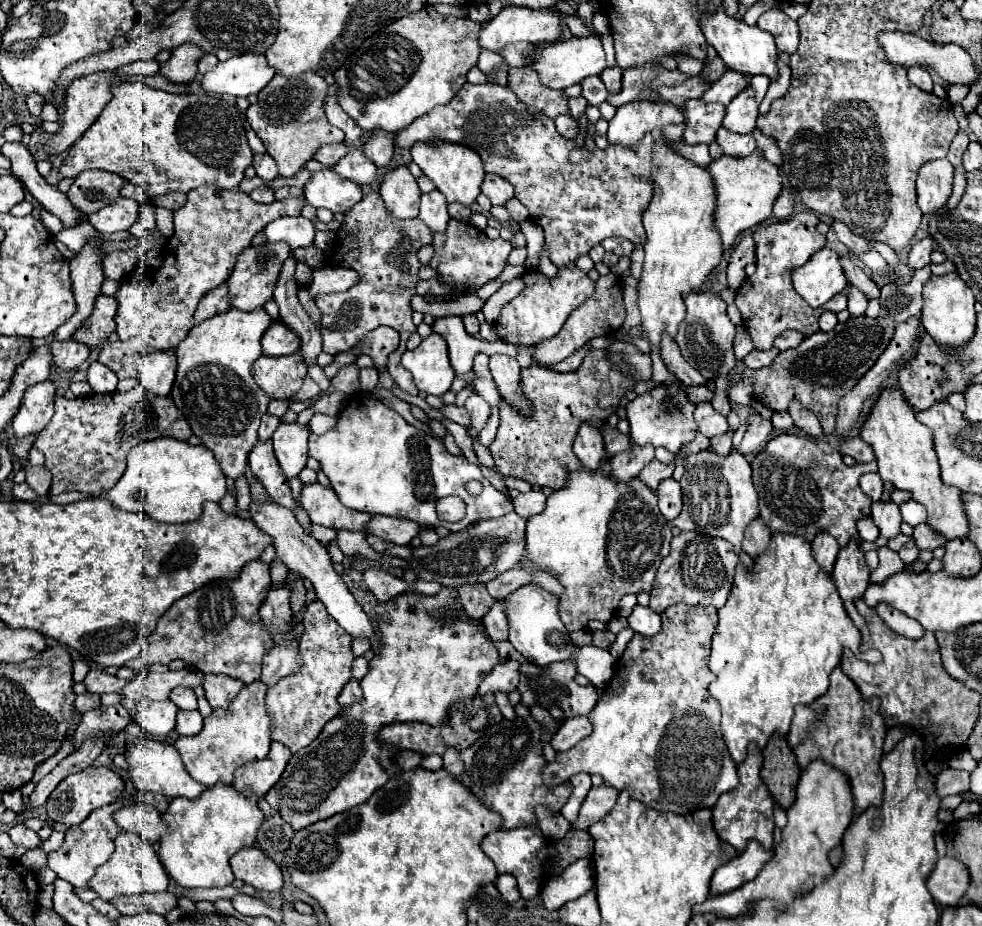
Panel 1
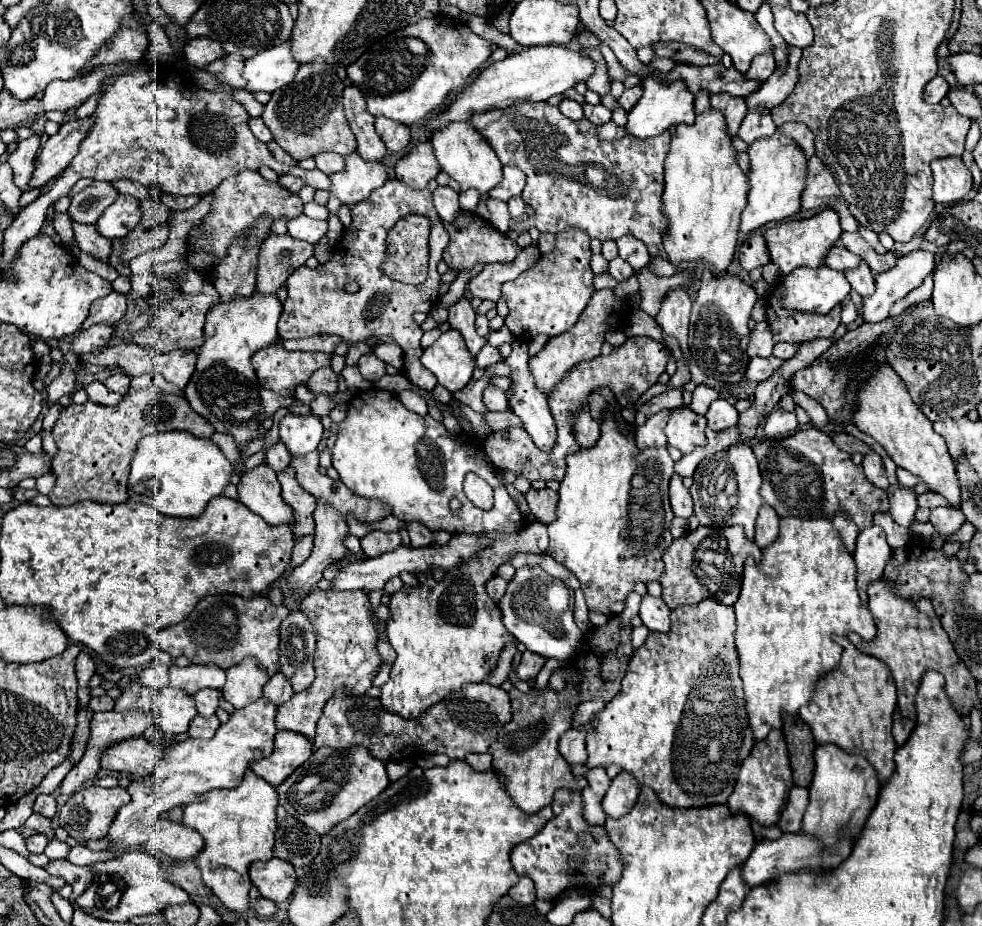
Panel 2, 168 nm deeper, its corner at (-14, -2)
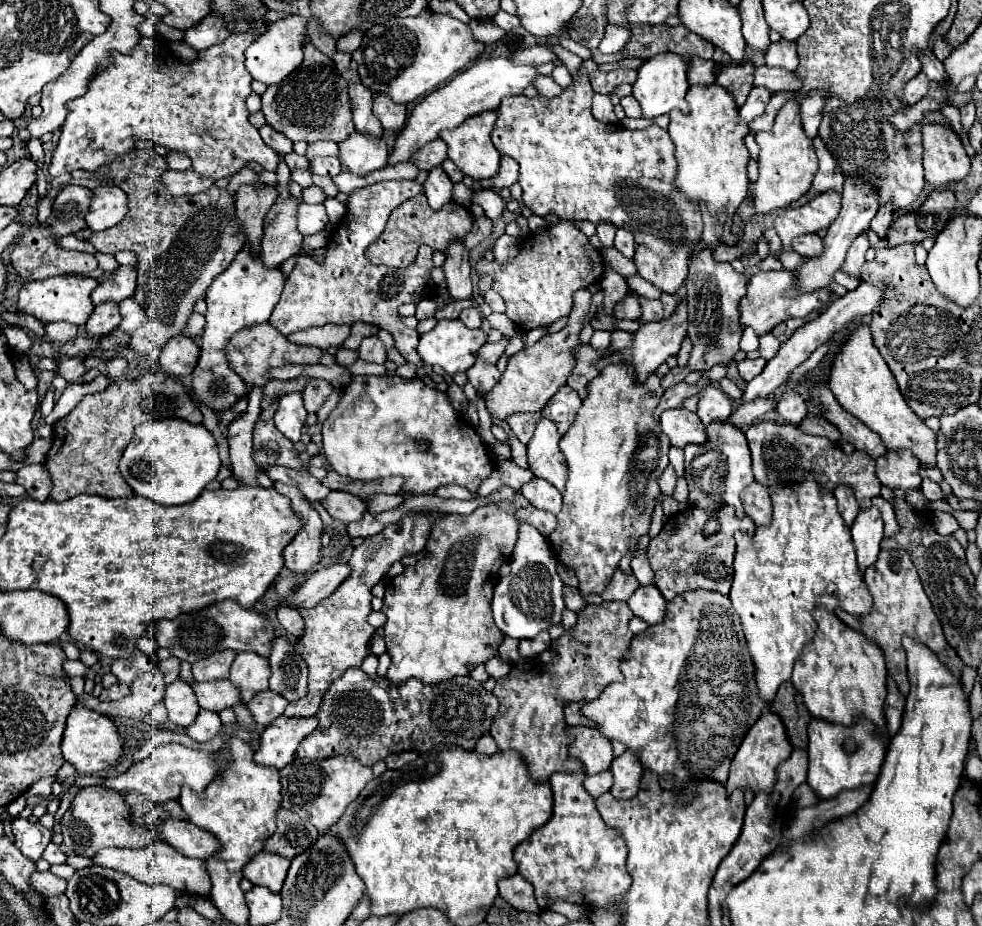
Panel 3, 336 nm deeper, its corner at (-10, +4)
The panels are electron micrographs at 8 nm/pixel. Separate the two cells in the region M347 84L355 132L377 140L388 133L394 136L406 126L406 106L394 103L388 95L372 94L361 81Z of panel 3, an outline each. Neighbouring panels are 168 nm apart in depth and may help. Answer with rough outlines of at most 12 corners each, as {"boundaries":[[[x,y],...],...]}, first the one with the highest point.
{"boundaries":[[[361,81],[347,84],[355,132],[384,138],[374,94]],[[388,95],[373,96],[374,116],[384,134],[406,126],[407,107]]]}

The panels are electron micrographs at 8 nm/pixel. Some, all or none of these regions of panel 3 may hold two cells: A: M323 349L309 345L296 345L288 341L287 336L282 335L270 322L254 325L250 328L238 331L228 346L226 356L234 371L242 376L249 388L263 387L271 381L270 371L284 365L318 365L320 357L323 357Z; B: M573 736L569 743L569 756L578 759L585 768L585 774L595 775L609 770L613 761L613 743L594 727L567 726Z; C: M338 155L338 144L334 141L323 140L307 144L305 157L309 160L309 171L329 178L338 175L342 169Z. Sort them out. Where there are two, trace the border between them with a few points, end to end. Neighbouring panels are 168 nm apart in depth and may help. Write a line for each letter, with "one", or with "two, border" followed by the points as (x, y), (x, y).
A: one
B: one
C: two, border (336, 156), (315, 155), (309, 160)

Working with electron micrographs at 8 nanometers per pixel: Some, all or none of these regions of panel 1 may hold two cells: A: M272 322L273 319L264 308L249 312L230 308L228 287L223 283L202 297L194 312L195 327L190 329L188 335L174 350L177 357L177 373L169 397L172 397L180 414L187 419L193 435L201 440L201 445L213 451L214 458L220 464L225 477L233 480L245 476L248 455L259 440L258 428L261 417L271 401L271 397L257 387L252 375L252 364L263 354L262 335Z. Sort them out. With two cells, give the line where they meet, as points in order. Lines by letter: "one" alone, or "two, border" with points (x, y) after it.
A: two, border (230, 308), (220, 314), (214, 314), (195, 326)

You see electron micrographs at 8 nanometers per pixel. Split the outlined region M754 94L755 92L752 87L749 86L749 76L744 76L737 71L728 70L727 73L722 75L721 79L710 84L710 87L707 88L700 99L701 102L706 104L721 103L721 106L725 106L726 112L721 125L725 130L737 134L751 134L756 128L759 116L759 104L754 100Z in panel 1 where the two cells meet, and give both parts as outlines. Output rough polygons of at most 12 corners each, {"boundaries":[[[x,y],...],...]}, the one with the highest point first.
{"boundaries":[[[728,70],[700,99],[728,106],[747,89],[749,76]],[[751,86],[725,106],[722,127],[751,134],[759,104]]]}

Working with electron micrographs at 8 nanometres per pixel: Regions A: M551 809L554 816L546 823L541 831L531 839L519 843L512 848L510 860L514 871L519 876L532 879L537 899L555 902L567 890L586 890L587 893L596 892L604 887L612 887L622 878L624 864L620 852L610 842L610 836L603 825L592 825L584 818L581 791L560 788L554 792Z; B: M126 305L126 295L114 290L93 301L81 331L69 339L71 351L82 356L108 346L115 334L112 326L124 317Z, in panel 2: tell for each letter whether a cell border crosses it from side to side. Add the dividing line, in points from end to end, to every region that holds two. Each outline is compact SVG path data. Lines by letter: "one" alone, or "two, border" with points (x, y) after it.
A: one
B: two, border (112, 325), (98, 322), (81, 330)

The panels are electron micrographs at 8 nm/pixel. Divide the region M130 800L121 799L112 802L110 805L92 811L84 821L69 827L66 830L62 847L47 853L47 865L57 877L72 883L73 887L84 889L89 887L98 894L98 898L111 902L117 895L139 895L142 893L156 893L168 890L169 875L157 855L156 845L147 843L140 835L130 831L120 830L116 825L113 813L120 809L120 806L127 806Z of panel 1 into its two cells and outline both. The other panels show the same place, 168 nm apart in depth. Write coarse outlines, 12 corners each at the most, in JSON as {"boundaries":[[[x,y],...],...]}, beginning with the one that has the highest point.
{"boundaries":[[[121,799],[92,811],[47,853],[57,877],[89,887],[115,850]],[[120,830],[89,888],[117,895],[168,890],[156,845]]]}

